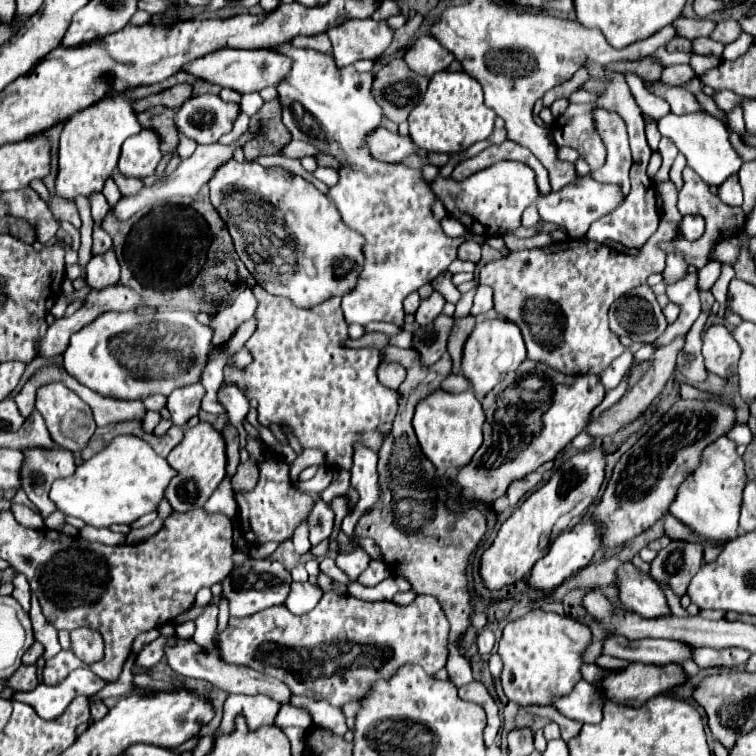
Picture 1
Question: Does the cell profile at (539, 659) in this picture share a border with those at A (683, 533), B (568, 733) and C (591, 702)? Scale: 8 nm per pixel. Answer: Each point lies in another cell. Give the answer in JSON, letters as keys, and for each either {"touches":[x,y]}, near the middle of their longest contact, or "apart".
{"A":"apart","B":{"touches":[539,704]},"C":{"touches":[564,695]}}

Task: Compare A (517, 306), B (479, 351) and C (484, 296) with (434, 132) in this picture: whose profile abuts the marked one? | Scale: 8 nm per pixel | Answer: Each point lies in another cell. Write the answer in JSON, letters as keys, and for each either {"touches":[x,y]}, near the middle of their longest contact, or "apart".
{"A":"apart","B":"apart","C":"apart"}

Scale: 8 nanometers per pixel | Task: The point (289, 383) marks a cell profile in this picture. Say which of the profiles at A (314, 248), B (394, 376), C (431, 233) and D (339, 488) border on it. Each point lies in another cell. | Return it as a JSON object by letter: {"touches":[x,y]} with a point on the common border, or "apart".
{"A":{"touches":[292,301]},"B":{"touches":[381,382]},"C":{"touches":[343,312]},"D":{"touches":[342,468]}}

